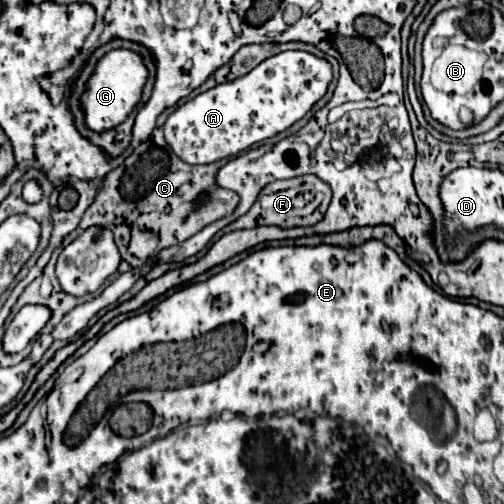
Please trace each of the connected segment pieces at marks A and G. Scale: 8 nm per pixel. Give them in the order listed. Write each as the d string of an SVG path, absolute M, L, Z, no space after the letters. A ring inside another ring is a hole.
M303 50L279 52L263 60L245 76L217 84L215 88L181 104L163 126L165 140L187 164L209 164L235 156L265 138L285 132L301 120L311 106L325 96L331 80L331 64L325 58L317 58L315 54ZM197 136L201 140L195 140ZM193 144L199 146L189 154L189 146Z
M117 48L107 52L103 58L99 58L89 80L85 82L85 92L79 98L85 116L85 126L93 132L107 132L119 126L121 122L125 122L125 118L141 100L141 92L147 82L147 76L149 70L143 64L143 58L133 50Z

